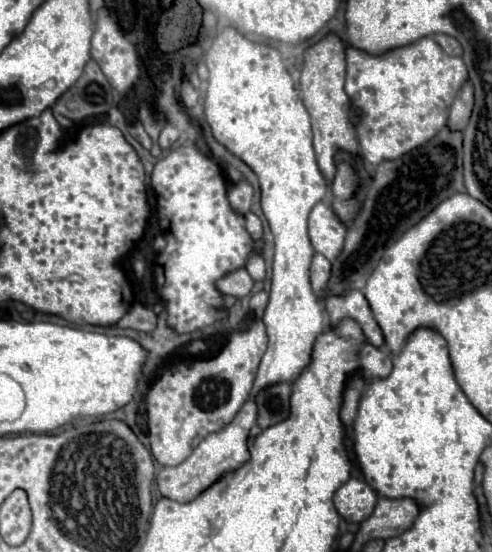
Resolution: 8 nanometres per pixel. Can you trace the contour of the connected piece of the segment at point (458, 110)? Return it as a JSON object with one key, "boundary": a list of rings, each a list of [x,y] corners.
{"boundary":[[[466,82],[464,88],[458,92],[454,104],[450,106],[450,116],[448,116],[448,128],[452,132],[456,130],[464,130],[470,114],[472,114],[472,106],[474,106],[474,92],[472,92],[472,84]]]}

